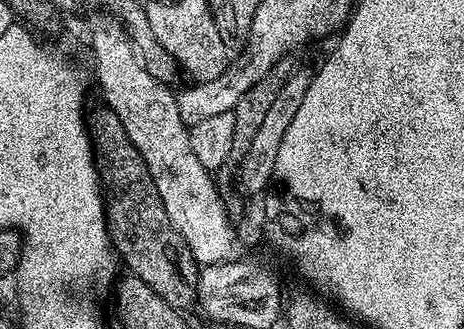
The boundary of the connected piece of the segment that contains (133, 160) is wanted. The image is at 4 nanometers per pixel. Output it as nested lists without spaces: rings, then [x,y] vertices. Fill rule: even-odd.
[[[101,107],[88,121],[90,140],[94,155],[100,166],[100,180],[104,190],[106,224],[110,230],[110,240],[117,256],[127,265],[129,272],[139,277],[160,299],[164,299],[173,309],[186,311],[198,305],[199,263],[192,255],[188,243],[180,231],[168,219],[160,191],[152,183],[148,163],[136,151],[124,123],[109,107]]]

